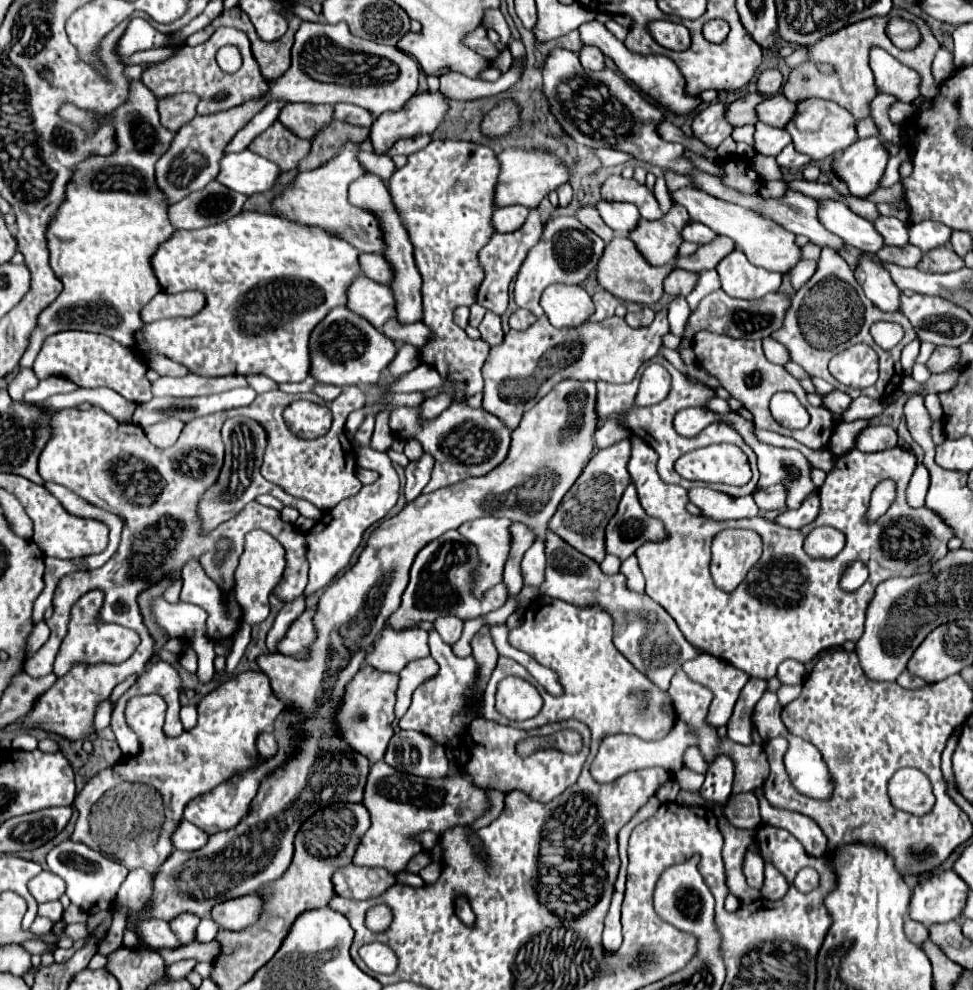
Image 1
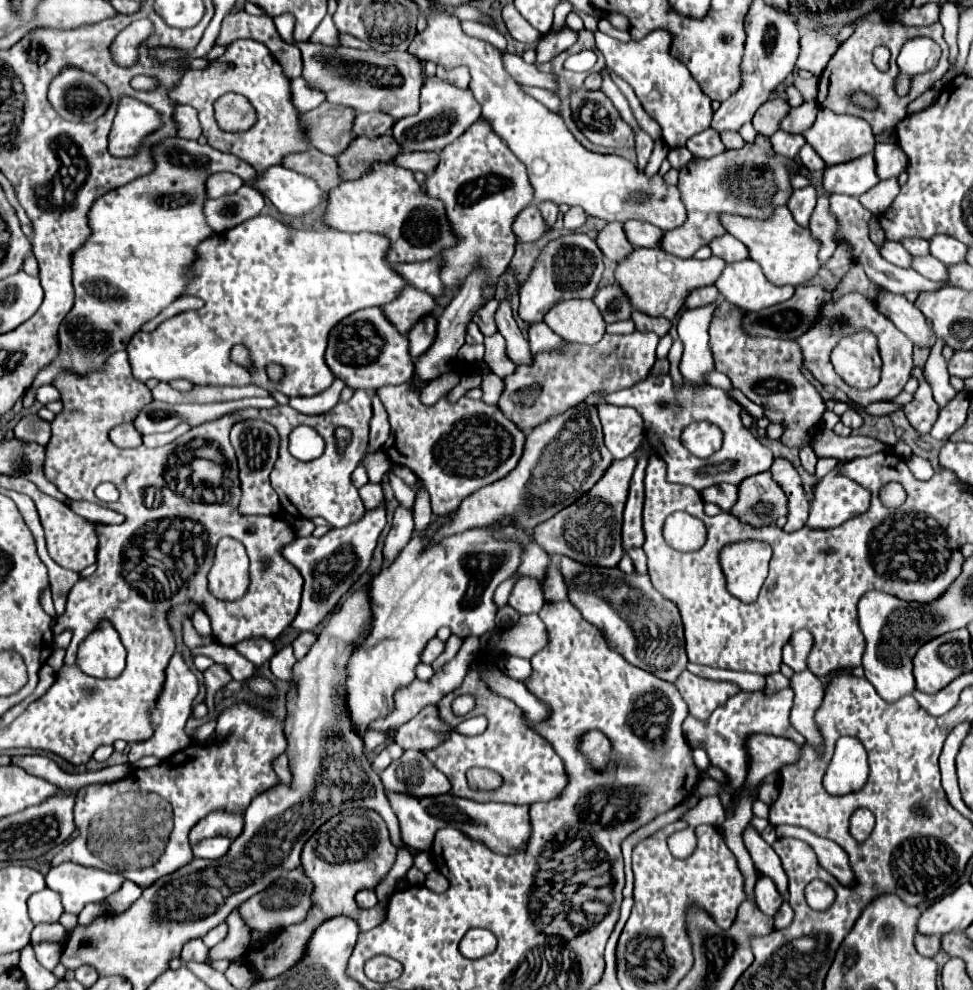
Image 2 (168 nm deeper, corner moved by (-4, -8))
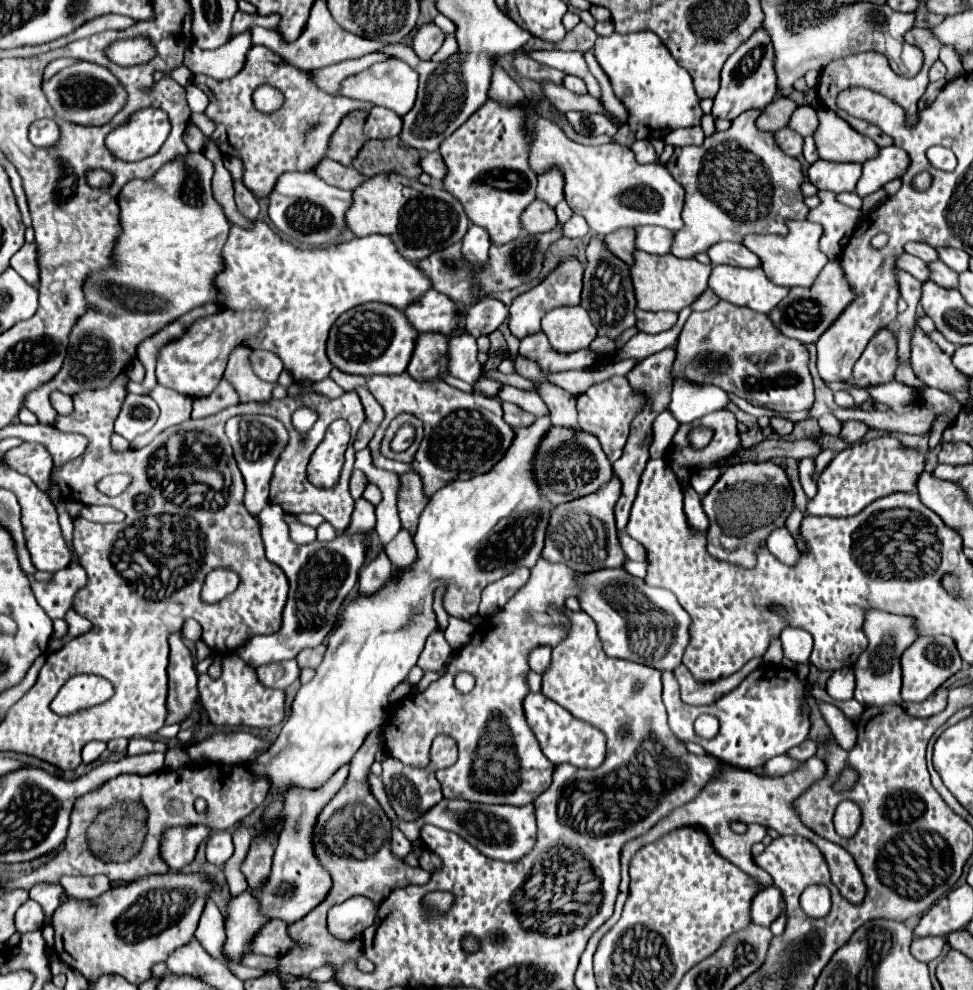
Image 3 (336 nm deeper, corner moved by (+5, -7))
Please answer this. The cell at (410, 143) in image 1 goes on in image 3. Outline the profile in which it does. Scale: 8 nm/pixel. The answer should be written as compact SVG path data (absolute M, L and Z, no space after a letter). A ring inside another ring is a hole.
M439 151L427 152L421 156L419 160L419 166L423 172L427 172L435 182L439 182L443 176L445 176L445 164L443 164L443 158Z

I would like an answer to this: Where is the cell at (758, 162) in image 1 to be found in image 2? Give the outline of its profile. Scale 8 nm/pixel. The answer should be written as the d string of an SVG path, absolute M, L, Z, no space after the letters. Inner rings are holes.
M806 187L806 189L798 189L792 193L788 207L792 209L794 219L798 219L800 225L808 227L808 219L816 207L816 191L814 187Z

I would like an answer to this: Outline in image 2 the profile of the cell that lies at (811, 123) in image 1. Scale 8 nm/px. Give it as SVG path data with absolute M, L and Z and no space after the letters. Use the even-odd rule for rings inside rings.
M830 109L818 111L816 123L804 133L804 137L816 149L816 153L826 161L826 165L852 161L866 153L872 153L874 143L876 143L874 133L872 133L870 125L866 125L866 121L862 121L858 117L850 117L850 115L838 115L838 113L832 113Z

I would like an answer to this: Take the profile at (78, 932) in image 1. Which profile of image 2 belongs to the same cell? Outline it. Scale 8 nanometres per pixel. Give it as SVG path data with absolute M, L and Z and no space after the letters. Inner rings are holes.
M98 901L98 903L88 903L82 913L78 915L78 923L80 925L90 925L90 921L94 921L96 915L102 915L106 913L106 903L104 901Z

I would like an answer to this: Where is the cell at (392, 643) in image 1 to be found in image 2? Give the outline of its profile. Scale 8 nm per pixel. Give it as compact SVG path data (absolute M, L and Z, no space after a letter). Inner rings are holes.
M434 637L428 645L426 645L426 649L424 649L424 653L422 653L422 663L432 663L440 653L444 651L444 641L440 641L438 637Z

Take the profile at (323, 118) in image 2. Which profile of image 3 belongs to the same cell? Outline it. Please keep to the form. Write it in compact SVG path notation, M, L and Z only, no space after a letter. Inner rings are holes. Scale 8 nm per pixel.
M353 110L341 124L337 126L337 132L333 132L333 140L329 140L329 152L327 158L341 162L343 166L349 166L351 160L357 156L359 148L365 142L363 136L363 122L365 122L367 110Z

